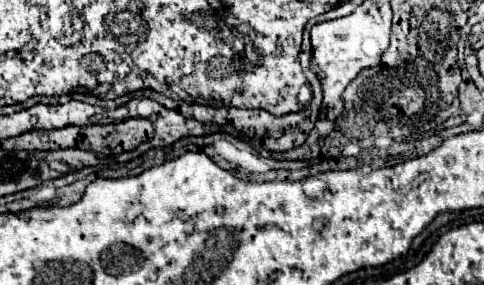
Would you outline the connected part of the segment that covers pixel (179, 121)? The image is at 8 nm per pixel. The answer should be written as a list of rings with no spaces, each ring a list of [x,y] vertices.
[[[155,104],[149,120],[155,124],[155,136],[151,146],[171,146],[185,136],[203,136],[203,124],[197,120],[187,120],[175,110],[169,110],[161,104]]]

